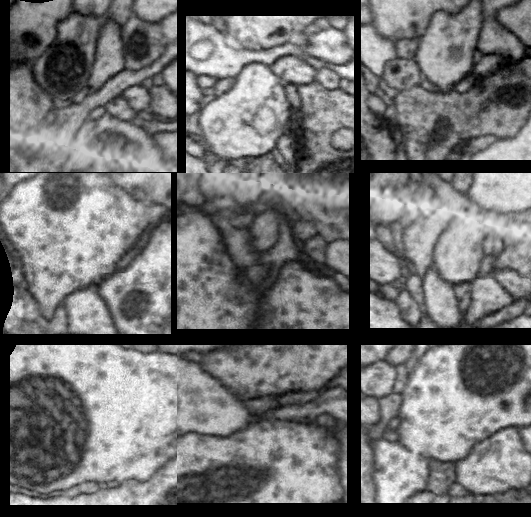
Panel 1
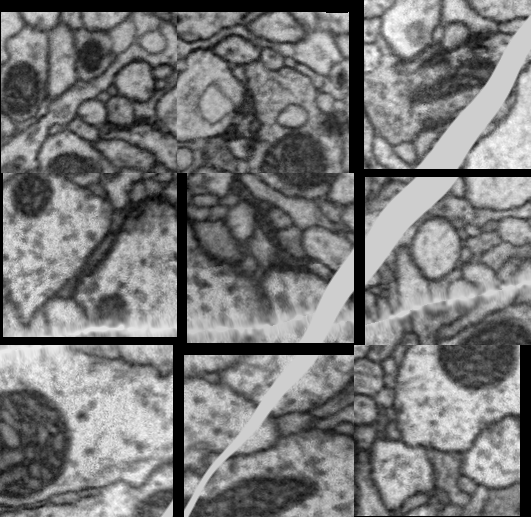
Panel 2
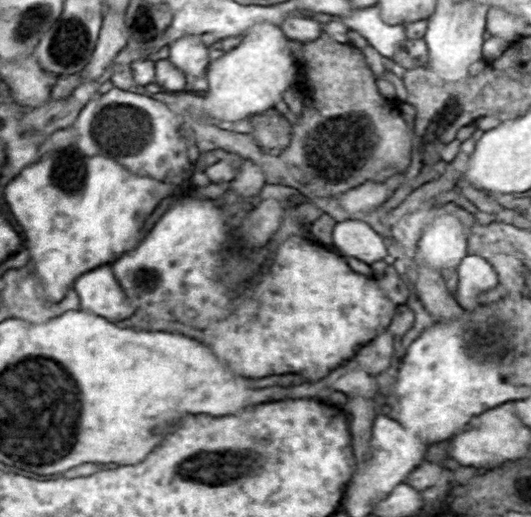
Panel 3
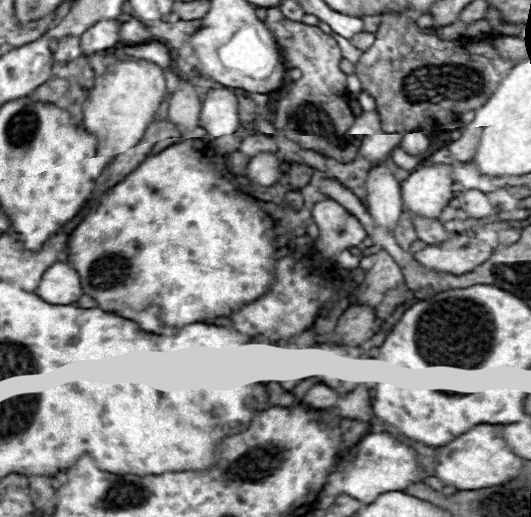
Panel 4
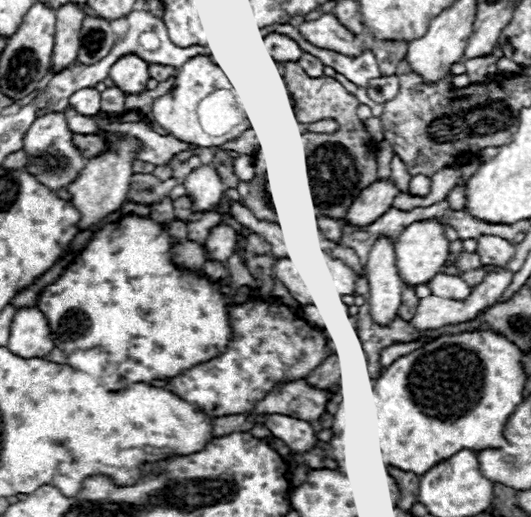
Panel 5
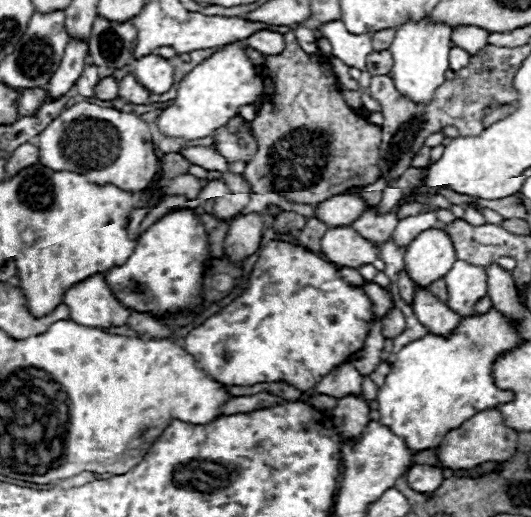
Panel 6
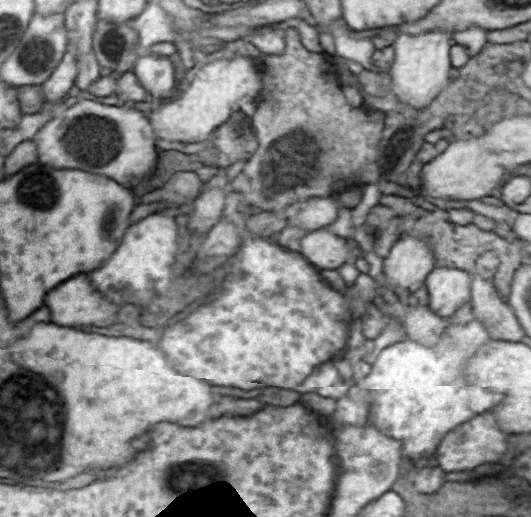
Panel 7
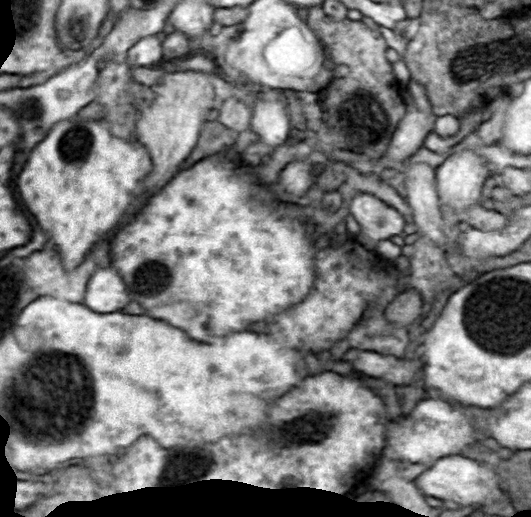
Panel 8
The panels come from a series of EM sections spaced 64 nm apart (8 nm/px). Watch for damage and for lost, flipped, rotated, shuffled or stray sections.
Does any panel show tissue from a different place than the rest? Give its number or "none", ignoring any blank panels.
none

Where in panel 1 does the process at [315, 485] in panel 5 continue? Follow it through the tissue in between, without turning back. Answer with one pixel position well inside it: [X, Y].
[399, 475]

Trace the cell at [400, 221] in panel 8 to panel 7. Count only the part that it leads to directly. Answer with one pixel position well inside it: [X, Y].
[327, 252]

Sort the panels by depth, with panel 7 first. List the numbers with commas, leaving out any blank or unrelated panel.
7, 6, 3, 1, 2, 5, 8, 4

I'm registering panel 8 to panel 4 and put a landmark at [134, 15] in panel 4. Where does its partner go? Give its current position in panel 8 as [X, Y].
[177, 26]

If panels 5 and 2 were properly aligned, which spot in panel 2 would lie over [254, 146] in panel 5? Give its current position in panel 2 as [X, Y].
[257, 130]

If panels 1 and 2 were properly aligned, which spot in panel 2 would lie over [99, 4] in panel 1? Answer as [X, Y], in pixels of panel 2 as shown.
[47, 23]

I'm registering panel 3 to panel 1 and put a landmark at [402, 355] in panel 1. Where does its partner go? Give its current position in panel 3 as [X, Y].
[399, 332]

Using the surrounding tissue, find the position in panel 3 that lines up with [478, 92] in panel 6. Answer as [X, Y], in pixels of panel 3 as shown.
[511, 85]

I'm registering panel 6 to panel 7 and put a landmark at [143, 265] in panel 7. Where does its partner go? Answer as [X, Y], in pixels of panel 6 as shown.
[162, 264]

